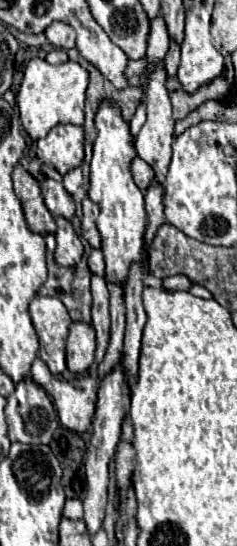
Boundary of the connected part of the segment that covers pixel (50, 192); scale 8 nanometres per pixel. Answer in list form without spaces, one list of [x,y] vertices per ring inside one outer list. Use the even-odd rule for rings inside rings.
[[[46,178],[40,188],[42,188],[44,202],[46,202],[48,210],[52,212],[52,216],[64,216],[66,220],[72,220],[72,216],[74,216],[74,202],[72,202],[72,196],[64,190],[62,182]]]

